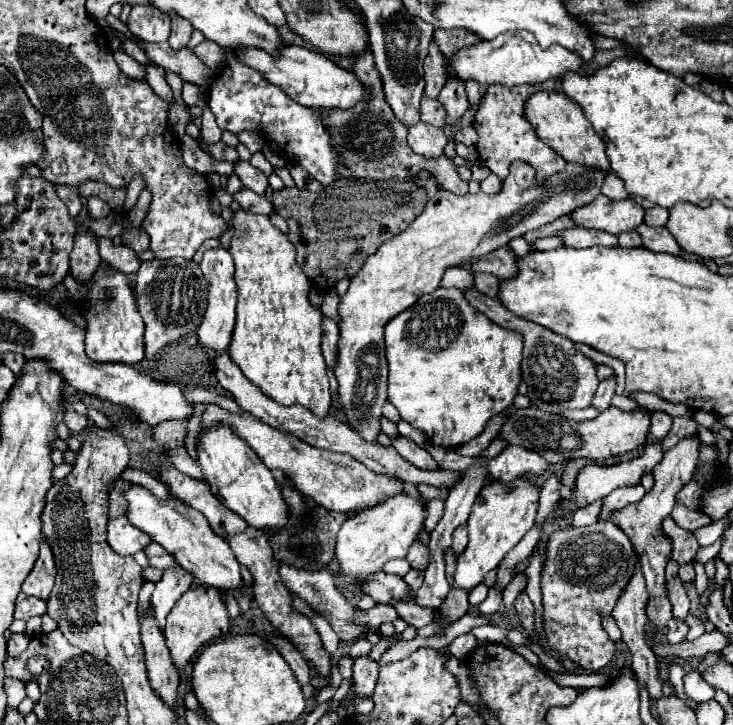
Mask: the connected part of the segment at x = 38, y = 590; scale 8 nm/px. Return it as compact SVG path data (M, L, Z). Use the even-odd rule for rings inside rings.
M44 540L40 544L40 556L38 556L32 572L28 574L28 580L24 580L24 584L22 584L22 592L28 594L28 596L48 600L52 586L54 586L54 576L56 576L54 558L52 558L50 546Z

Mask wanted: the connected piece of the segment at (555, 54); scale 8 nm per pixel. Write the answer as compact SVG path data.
M510 32L496 36L488 42L478 42L470 48L462 48L450 62L450 74L460 80L478 80L482 86L490 84L538 84L548 78L558 78L568 70L584 72L582 58L574 58L570 50L564 50L562 46L550 46L542 50L542 46L536 42L536 38L530 32Z

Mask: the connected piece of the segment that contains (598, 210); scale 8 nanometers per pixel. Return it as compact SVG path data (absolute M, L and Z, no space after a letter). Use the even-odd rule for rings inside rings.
M600 194L590 204L574 210L572 218L578 226L620 234L626 230L636 230L644 222L644 214L644 208L634 198L608 200Z

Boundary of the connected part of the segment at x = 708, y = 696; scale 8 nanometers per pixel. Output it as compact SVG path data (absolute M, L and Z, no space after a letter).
M692 670L684 676L684 692L696 702L708 702L714 698L714 688L710 688L710 684L702 682L696 670Z

